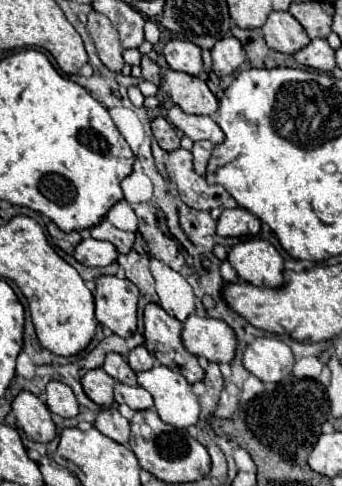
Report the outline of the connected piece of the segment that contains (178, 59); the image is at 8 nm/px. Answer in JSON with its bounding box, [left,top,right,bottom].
[163,39,201,77]

